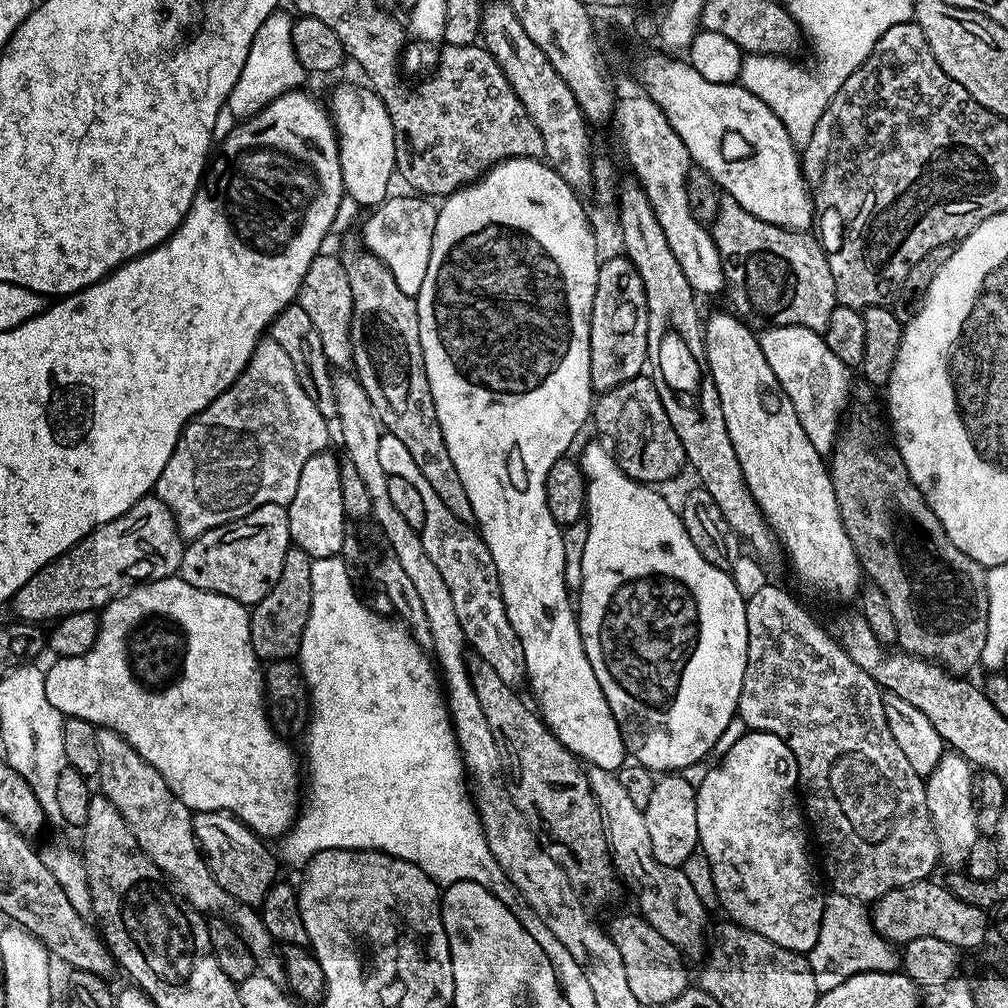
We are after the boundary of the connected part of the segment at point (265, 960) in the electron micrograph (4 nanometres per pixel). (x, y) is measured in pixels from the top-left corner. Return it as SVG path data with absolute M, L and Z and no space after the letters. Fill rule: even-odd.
M97 727L98 738L98 762L100 774L98 783L99 791L126 818L138 846L147 854L168 877L188 903L193 904L202 914L224 914L236 927L236 933L242 938L250 950L250 954L256 959L256 967L259 975L280 982L284 978L284 961L281 953L276 952L271 934L266 930L264 917L255 907L239 902L234 902L228 892L217 882L211 867L196 840L192 829L193 811L187 808L183 802L170 790L170 786L164 780L150 762L143 760L132 746L114 730Z

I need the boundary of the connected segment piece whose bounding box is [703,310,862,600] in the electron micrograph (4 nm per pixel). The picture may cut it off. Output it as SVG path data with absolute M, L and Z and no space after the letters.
M728 310L714 313L709 320L707 317L703 326L706 358L714 386L718 386L726 430L730 430L730 442L734 442L734 454L738 454L738 462L742 462L744 481L750 486L750 494L754 494L754 502L758 502L780 541L790 572L792 568L793 574L816 592L825 592L840 600L848 600L851 596L853 599L862 587L862 569L854 542L850 542L850 534L846 534L846 526L842 526L842 514L838 510L838 498L834 498L832 474L825 457L820 456L818 450L814 450L814 442L806 438L806 430L802 430L802 422L798 422L798 414L794 414L794 402L786 398L778 378L774 378L774 370L770 370L766 354L762 354L759 339L748 329L751 327Z

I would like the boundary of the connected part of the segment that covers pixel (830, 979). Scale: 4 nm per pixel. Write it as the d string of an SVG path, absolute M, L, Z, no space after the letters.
M839 894L827 897L822 926L818 930L818 942L814 942L807 957L814 974L814 982L820 992L834 990L838 982L846 982L846 978L854 974L894 972L898 968L897 949L877 934L869 909L861 901Z

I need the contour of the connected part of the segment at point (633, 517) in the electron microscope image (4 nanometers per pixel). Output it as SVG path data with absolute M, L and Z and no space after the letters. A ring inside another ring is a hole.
M595 442L595 443L596 443L596 444L588 444L588 445L586 445L586 446L585 446L585 448L584 448L584 453L582 453L582 454L581 454L581 456L578 456L578 463L579 463L579 465L580 465L580 469L582 469L582 470L583 470L583 472L584 472L584 479L585 479L585 481L586 481L586 483L587 483L587 485L588 485L588 507L587 507L587 509L586 509L586 523L587 523L587 526L588 526L588 533L587 533L587 534L586 534L586 550L582 550L582 574L581 574L581 588L580 588L580 590L579 590L579 593L578 593L578 623L579 623L579 625L580 625L580 637L581 637L581 638L582 638L582 642L583 642L583 643L584 643L584 649L585 649L585 650L586 650L586 658L590 658L590 666L594 666L594 678L598 678L598 686L602 686L602 694L606 694L606 702L610 702L610 710L611 710L611 711L612 711L612 713L613 713L613 714L614 714L614 722L618 722L618 730L619 730L619 731L620 731L620 733L621 733L621 734L622 734L622 742L623 742L623 743L624 743L624 750L625 750L625 753L628 753L628 754L632 754L632 751L636 751L636 756L635 756L635 759L636 759L636 760L637 760L637 761L638 761L638 763L640 763L640 765L642 765L642 767L643 767L643 768L648 768L648 769L649 769L649 770L651 770L651 772L652 772L652 773L653 773L653 774L676 774L676 773L679 773L679 772L680 772L680 771L681 771L681 770L688 770L688 769L684 769L684 768L692 768L692 767L694 767L694 766L695 766L695 764L696 764L696 763L698 763L698 762L699 762L699 760L700 760L700 759L702 759L702 758L703 758L703 756L704 756L704 755L706 755L706 756L708 756L708 755L709 755L709 753L711 753L711 751L712 751L712 747L713 747L713 746L715 746L715 743L716 743L716 741L718 741L718 738L720 738L720 737L721 737L721 735L722 735L722 732L723 732L723 731L724 731L724 729L726 729L726 726L728 726L728 725L729 725L729 724L730 724L730 720L731 720L731 719L732 719L732 718L733 718L733 716L734 716L734 713L735 713L735 712L736 712L736 711L737 711L737 709L739 709L739 707L740 707L740 691L741 691L741 690L742 690L742 678L743 678L743 677L744 677L744 675L745 675L745 674L746 674L746 658L747 658L747 657L748 657L748 631L747 631L747 630L746 630L746 600L745 600L745 599L744 599L744 597L743 597L743 596L742 596L742 594L740 594L740 593L739 593L739 592L738 592L738 588L737 588L737 587L736 587L736 585L735 585L735 582L734 582L734 581L732 581L732 577L731 577L731 575L729 575L729 573L726 573L726 572L724 572L724 571L722 571L722 569L721 569L721 568L719 568L719 567L718 567L718 566L710 566L710 562L706 562L706 558L702 558L702 554L698 554L698 546L694 546L694 542L690 542L690 534L686 534L686 526L685 526L685 525L684 525L684 523L683 523L683 522L682 522L682 521L681 521L681 520L680 520L680 513L679 513L679 511L677 511L677 509L676 509L676 508L675 508L675 507L674 507L674 508L673 508L673 509L672 509L672 508L671 508L671 506L670 506L670 505L668 505L668 504L667 504L667 502L666 502L666 501L664 501L664 500L663 500L663 498L662 498L662 497L660 497L660 496L659 496L659 494L658 494L658 493L656 493L656 492L659 492L659 491L657 491L657 489L656 489L656 488L655 488L655 487L652 487L652 486L649 486L649 485L646 485L646 484L639 484L639 482L638 482L638 481L636 481L636 480L631 480L631 479L630 479L630 477L629 477L629 476L627 476L627 474L625 474L625 472L624 472L624 471L622 471L622 470L621 470L621 469L620 469L620 467L618 467L618 465L617 465L617 464L616 464L616 458L615 458L615 456L613 456L613 455L612 455L612 453L611 453L611 451L609 451L609 449L608 449L608 448L607 448L607 447L605 447L605 445L604 445L604 444L603 444L603 443L600 443L600 442Z

